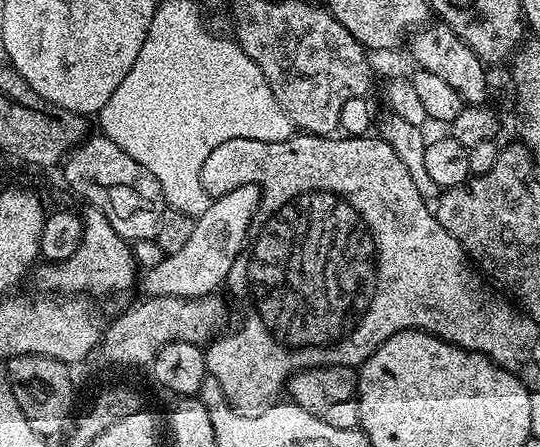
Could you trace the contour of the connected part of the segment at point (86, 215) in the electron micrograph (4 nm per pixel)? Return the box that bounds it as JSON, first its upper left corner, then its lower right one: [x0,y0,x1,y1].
[38,206,137,296]

